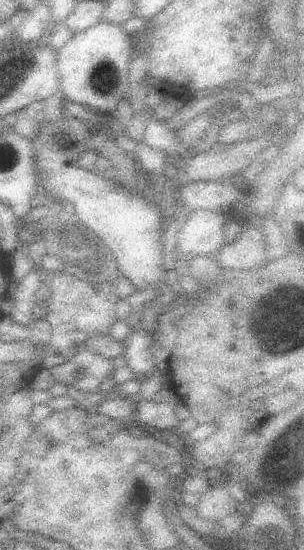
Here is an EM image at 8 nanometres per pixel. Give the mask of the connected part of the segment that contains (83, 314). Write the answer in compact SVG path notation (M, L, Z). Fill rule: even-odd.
M64 274L56 276L56 290L52 290L48 300L48 324L52 328L52 340L48 344L48 356L44 358L44 368L54 368L58 364L64 364L76 356L78 348L84 346L84 342L90 336L98 334L110 334L112 324L116 322L116 304L118 304L118 292L116 284L88 284L82 280L76 280L76 284L68 282Z

